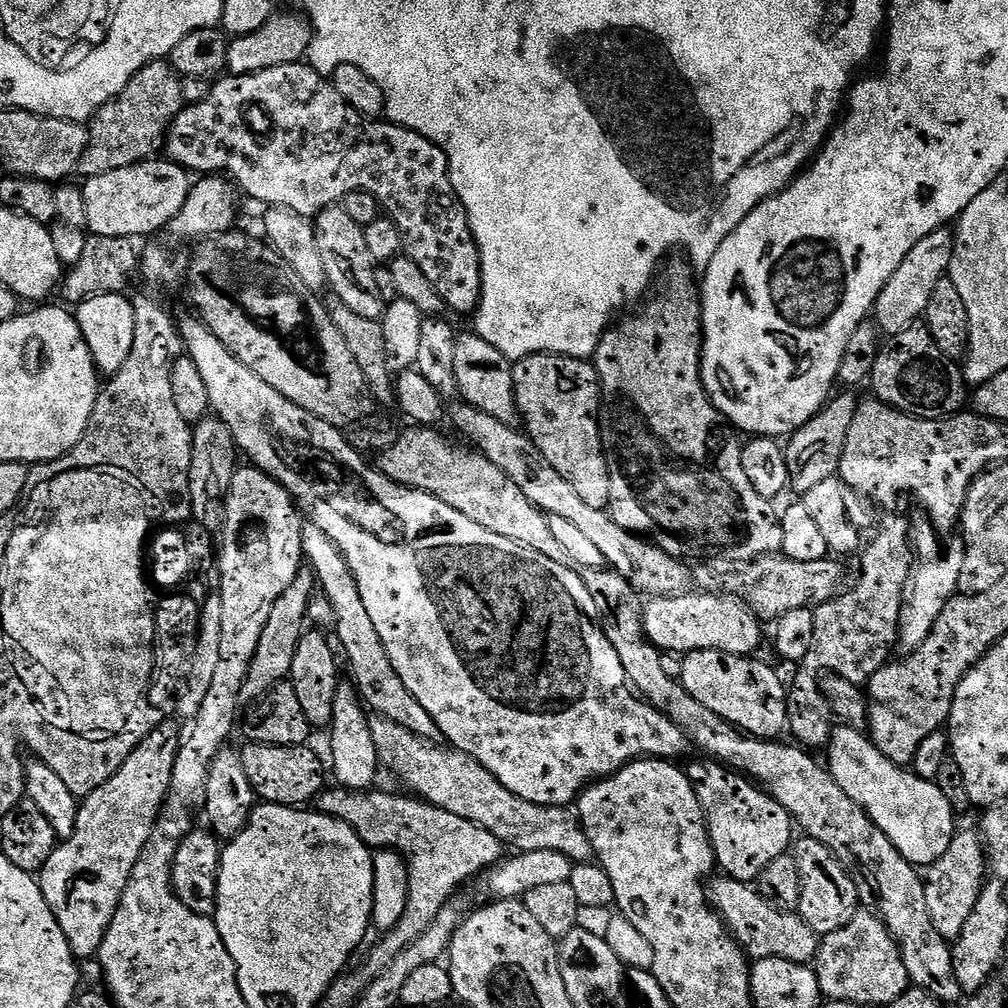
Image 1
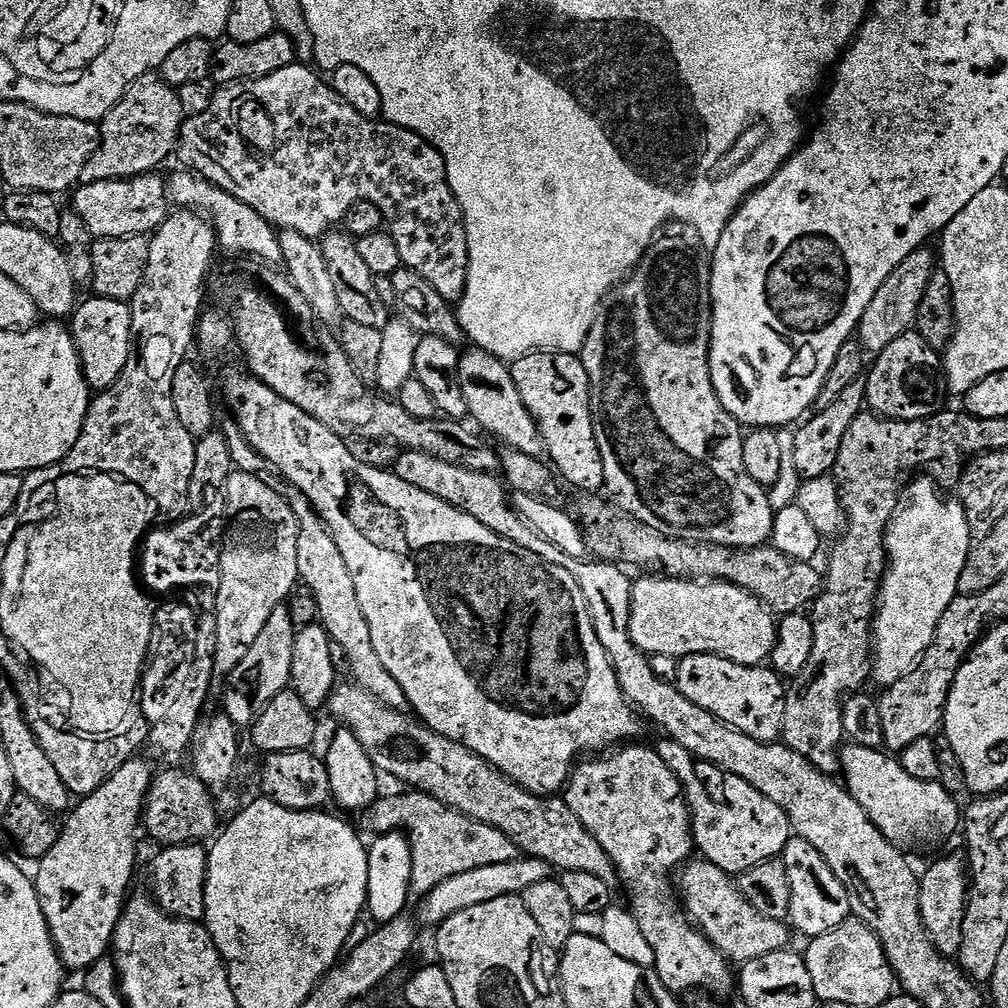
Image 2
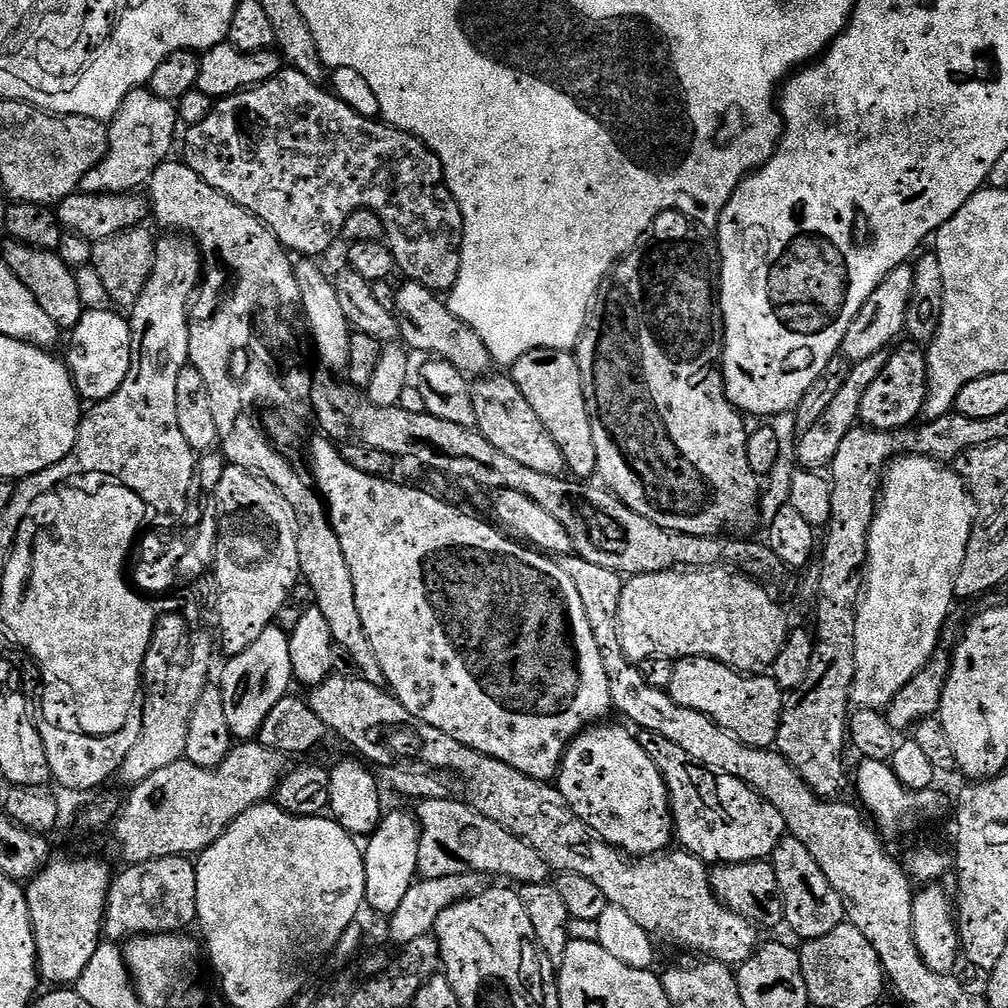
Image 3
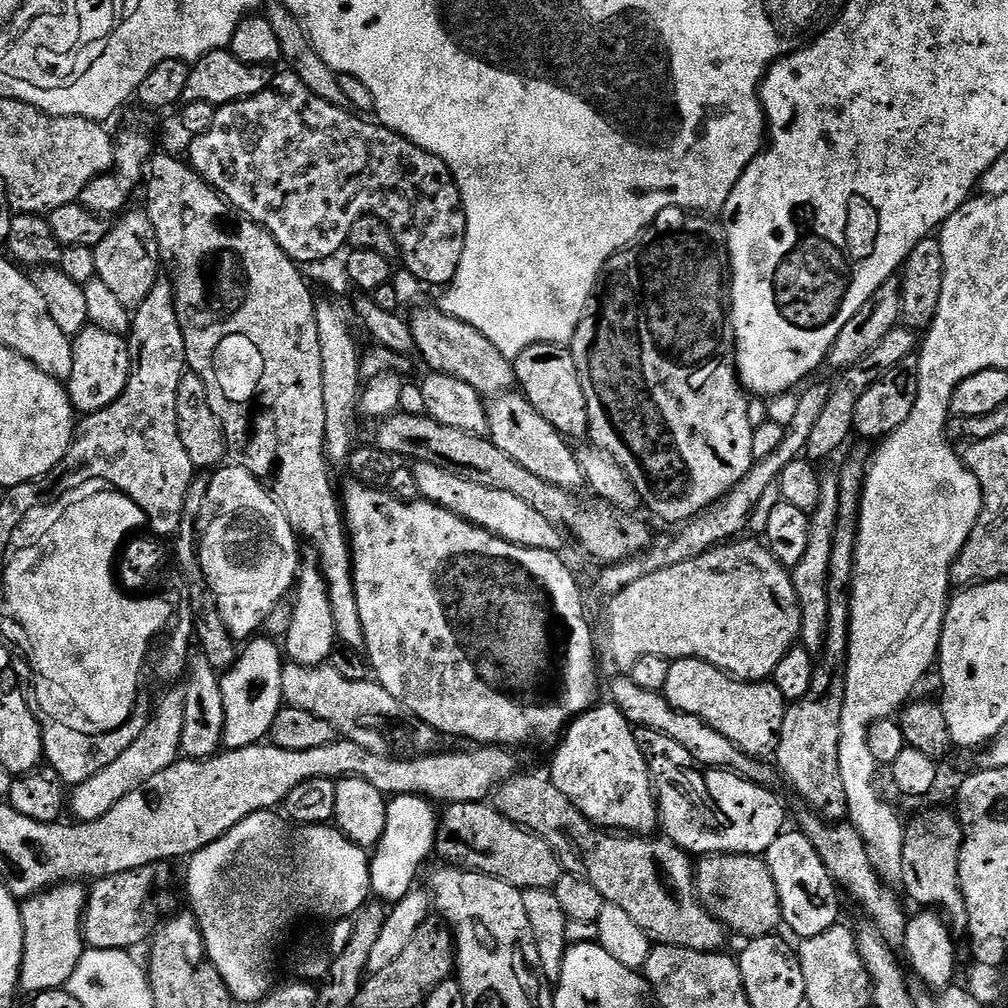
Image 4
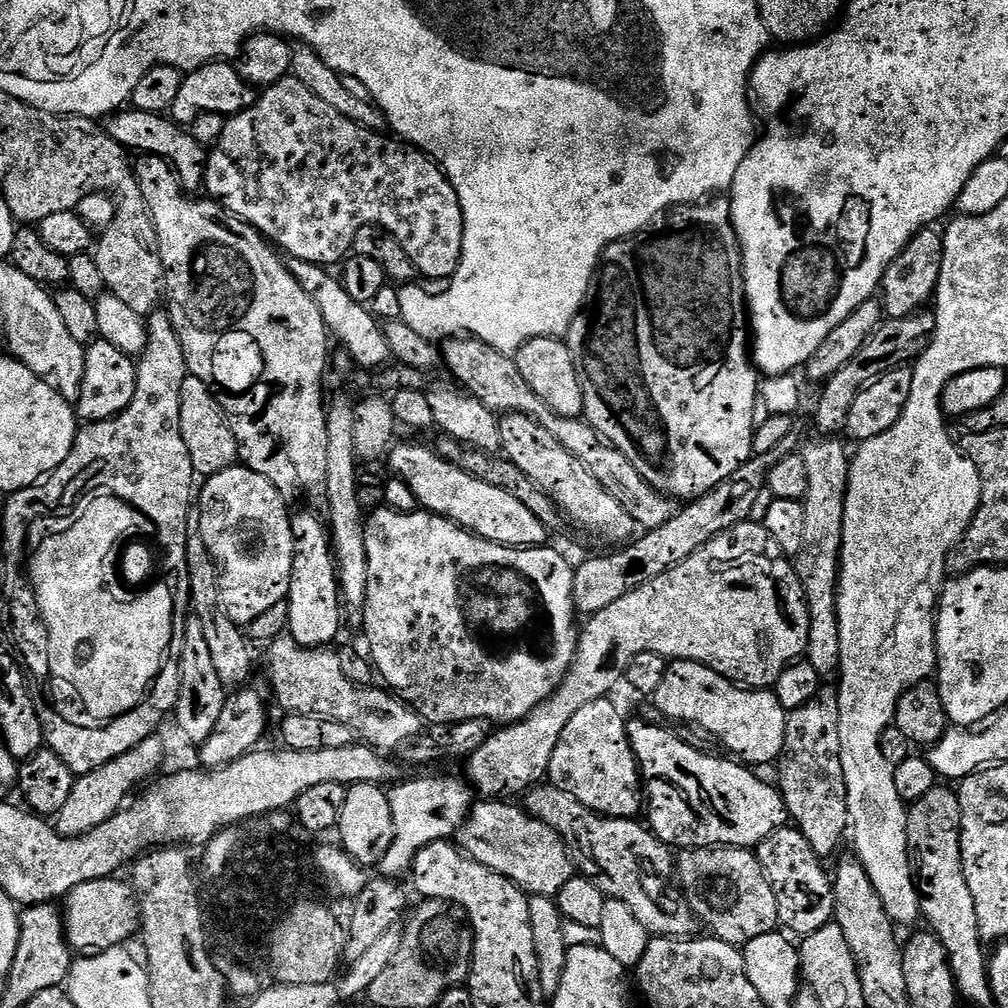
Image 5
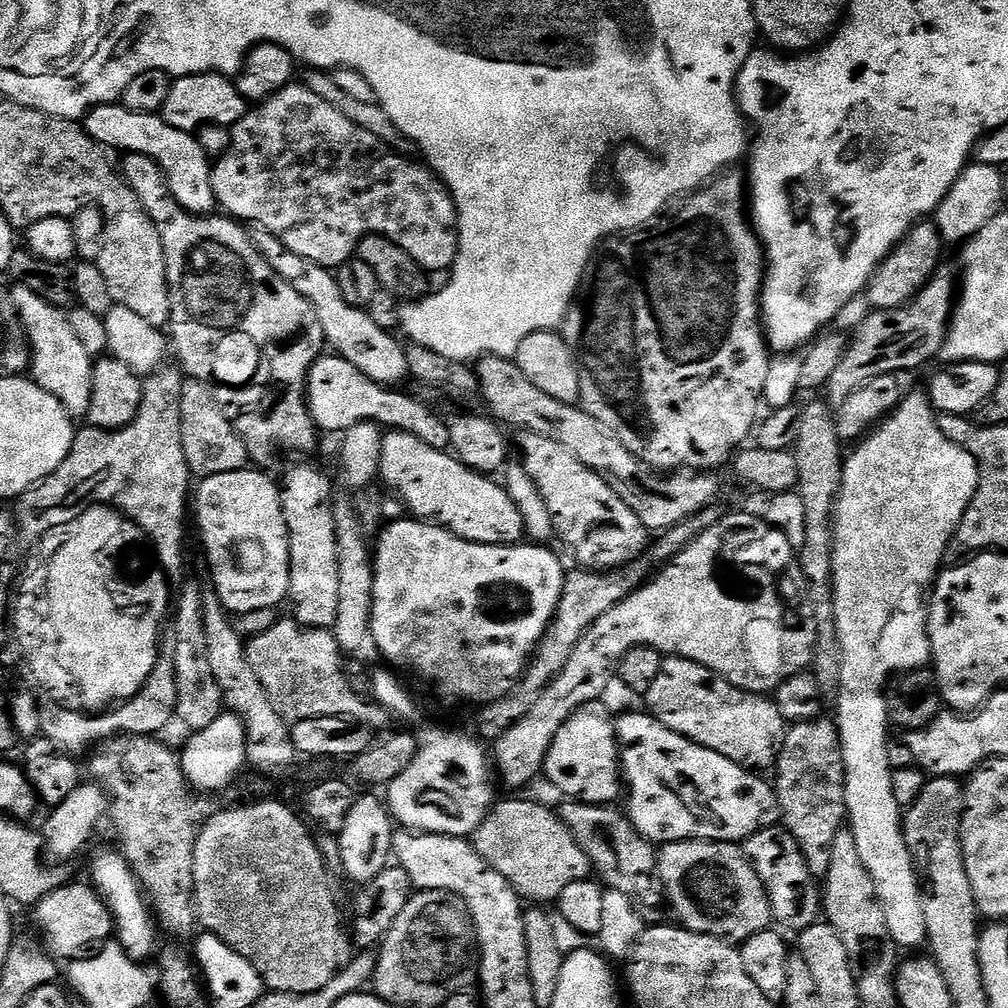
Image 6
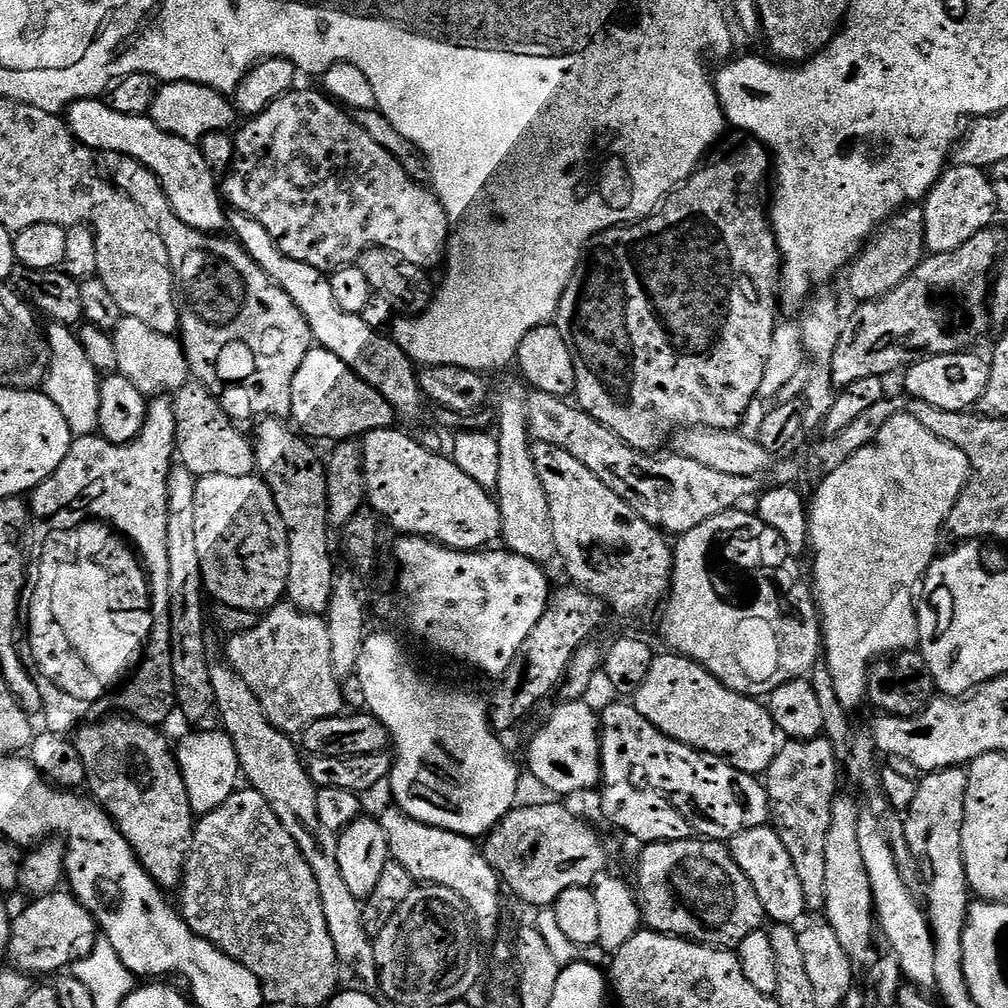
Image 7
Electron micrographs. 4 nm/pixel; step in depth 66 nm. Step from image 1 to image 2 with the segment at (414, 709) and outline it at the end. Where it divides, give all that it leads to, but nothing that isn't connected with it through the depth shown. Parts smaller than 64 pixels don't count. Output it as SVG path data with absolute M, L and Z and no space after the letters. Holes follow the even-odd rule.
M235 426L229 428L230 430L227 429L226 435L228 445L230 446L230 458L232 459L233 469L246 474L254 474L262 482L266 482L266 486L270 486L270 490L278 493L288 503L290 510L294 510L296 521L298 522L298 574L300 575L300 580L303 587L312 591L314 598L318 602L319 623L328 631L328 637L343 647L348 662L350 662L351 679L359 688L366 690L366 694L374 694L374 698L378 698L378 702L382 702L386 707L407 713L409 711L408 699L406 694L402 694L402 686L398 686L398 681L391 676L390 670L386 670L386 666L382 666L382 661L378 659L378 654L374 654L374 646L370 642L370 625L366 623L366 618L362 614L362 605L358 602L358 590L354 590L354 578L350 578L350 569L342 559L342 553L338 551L338 542L334 542L332 533L324 525L324 519L316 513L316 507L302 494L302 490L298 490L289 480L284 479L272 465L266 462L266 458L259 456L248 445L248 439L240 433L239 428Z

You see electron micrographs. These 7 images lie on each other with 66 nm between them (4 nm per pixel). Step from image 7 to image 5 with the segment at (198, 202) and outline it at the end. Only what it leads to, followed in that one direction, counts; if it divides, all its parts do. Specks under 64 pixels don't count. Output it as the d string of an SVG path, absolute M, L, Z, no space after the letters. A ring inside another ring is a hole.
M120 110L107 117L106 131L112 139L124 145L125 149L137 148L135 150L137 153L160 156L163 160L169 161L176 169L176 175L179 176L181 185L185 189L193 190L192 188L196 187L199 189L203 185L204 167L201 145L197 144L192 135L183 127L173 123L171 119L154 112Z

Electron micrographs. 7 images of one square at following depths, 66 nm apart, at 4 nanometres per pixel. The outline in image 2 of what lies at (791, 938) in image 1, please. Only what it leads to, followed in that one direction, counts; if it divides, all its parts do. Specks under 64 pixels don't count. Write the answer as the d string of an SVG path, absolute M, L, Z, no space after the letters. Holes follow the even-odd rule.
M696 858L683 865L679 876L678 895L688 919L733 965L742 966L754 958L762 958L762 954L782 952L789 947L789 925L758 914L758 910L746 902L737 881L729 873L708 860Z

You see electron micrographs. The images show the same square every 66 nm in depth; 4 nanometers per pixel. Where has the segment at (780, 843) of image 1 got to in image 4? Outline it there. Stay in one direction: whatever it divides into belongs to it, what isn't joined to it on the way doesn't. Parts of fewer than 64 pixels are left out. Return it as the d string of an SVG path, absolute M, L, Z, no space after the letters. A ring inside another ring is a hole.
M636 728L636 742L640 747L644 761L648 764L648 775L652 777L652 787L656 793L658 805L658 824L663 835L683 852L693 857L701 856L760 856L767 853L768 847L785 831L784 808L780 800L771 791L771 787L756 784L722 768L703 768L697 765L674 738L658 734L649 728Z

